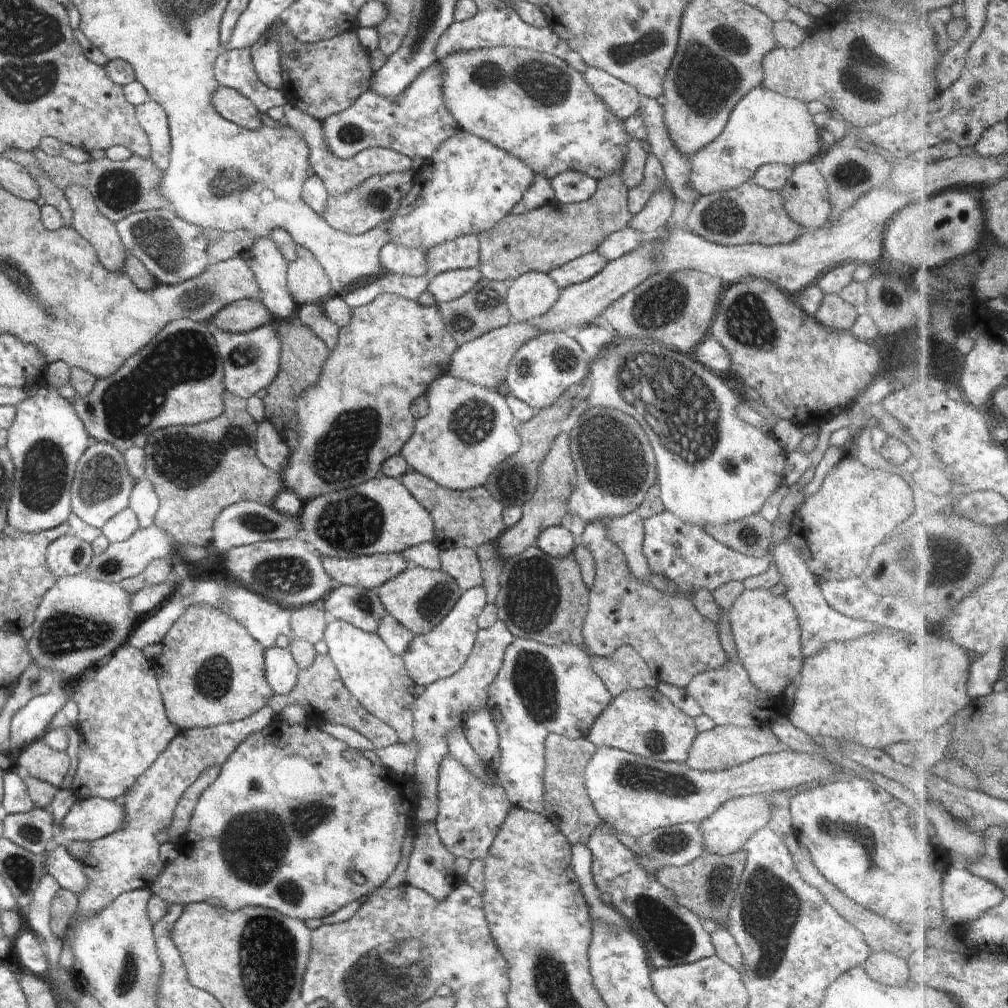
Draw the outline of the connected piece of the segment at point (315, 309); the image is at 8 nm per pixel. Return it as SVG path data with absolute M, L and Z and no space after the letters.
M303 304L297 307L297 320L312 330L326 346L334 350L338 342L339 326L336 326L326 315L319 304Z

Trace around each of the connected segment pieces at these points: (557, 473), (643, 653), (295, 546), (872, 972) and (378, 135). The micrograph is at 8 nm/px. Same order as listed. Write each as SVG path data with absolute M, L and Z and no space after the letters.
M562 431L552 443L548 454L539 465L539 477L537 489L522 506L523 515L520 522L506 528L496 540L496 546L502 560L515 557L527 548L534 546L537 536L548 527L560 525L562 518L569 512L568 497L576 486L575 466L569 447L569 436Z
M602 520L587 523L579 541L589 548L596 565L595 581L590 587L589 614L583 626L584 648L590 656L611 657L621 646L632 647L644 659L660 683L684 688L696 675L721 669L727 664L727 655L720 644L717 626L699 613L688 596L678 591L675 596L667 596L650 582L644 583L634 578L629 571L623 550L606 534Z
M304 537L277 541L258 541L251 545L232 547L223 552L226 570L238 582L277 605L295 609L310 603L320 603L333 590L333 580L324 570L319 556L306 545Z
M892 952L872 954L862 968L874 982L898 987L910 984L908 963L903 958L896 958Z
M434 61L410 83L406 91L396 98L383 97L372 89L368 89L356 99L351 107L325 118L321 125L329 150L341 159L351 159L360 151L372 147L384 147L402 153L411 159L414 156L420 156L427 160L444 141L462 132L462 128L444 104L440 61Z

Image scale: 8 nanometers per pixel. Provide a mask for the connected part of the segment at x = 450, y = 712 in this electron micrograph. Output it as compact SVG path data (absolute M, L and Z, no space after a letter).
M500 620L486 630L478 630L475 643L464 663L453 675L438 679L429 684L423 694L417 695L413 708L413 738L416 741L417 757L413 778L420 786L420 800L416 812L415 827L428 821L433 821L437 813L437 782L442 758L447 757L449 748L446 742L447 734L456 727L463 728L464 718L468 711L485 706L490 683L496 678L505 655L505 650L511 642L517 639L508 627Z

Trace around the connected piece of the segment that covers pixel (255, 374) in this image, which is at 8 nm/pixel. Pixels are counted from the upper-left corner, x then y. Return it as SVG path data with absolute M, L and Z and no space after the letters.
M276 320L243 333L222 330L214 323L208 324L208 327L218 345L224 367L224 384L228 392L248 399L277 378L280 370L281 336L277 333Z

